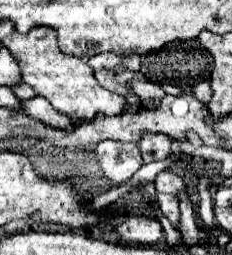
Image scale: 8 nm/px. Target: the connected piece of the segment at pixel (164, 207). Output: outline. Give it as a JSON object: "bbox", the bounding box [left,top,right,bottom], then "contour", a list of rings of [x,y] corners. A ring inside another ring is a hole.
{"bbox":[158,194,180,228],"contour":[[[158,194],[158,204],[160,204],[162,214],[176,228],[178,226],[178,204],[180,204],[180,200],[176,196],[170,196],[170,194]]]}

